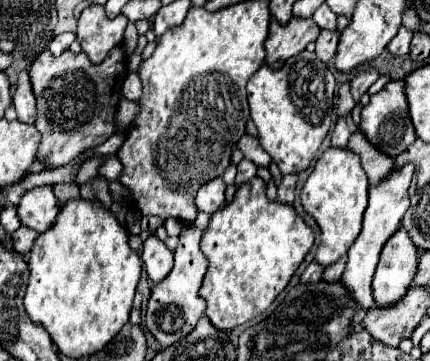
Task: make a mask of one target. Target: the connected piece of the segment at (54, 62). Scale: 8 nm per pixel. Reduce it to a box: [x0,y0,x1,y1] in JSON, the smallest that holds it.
[29,45,127,167]

